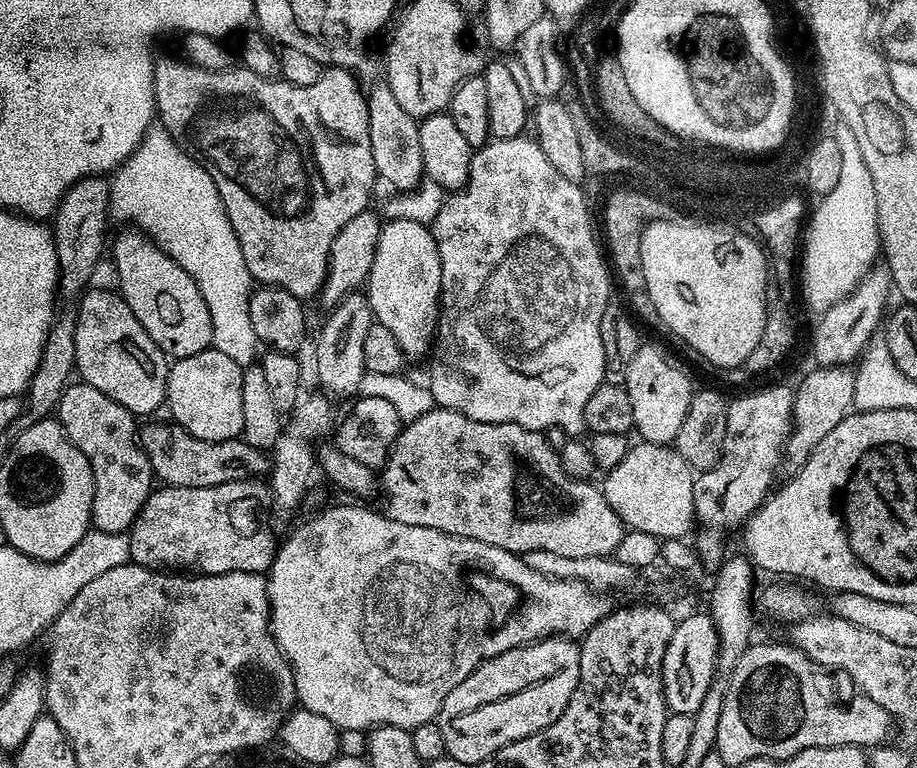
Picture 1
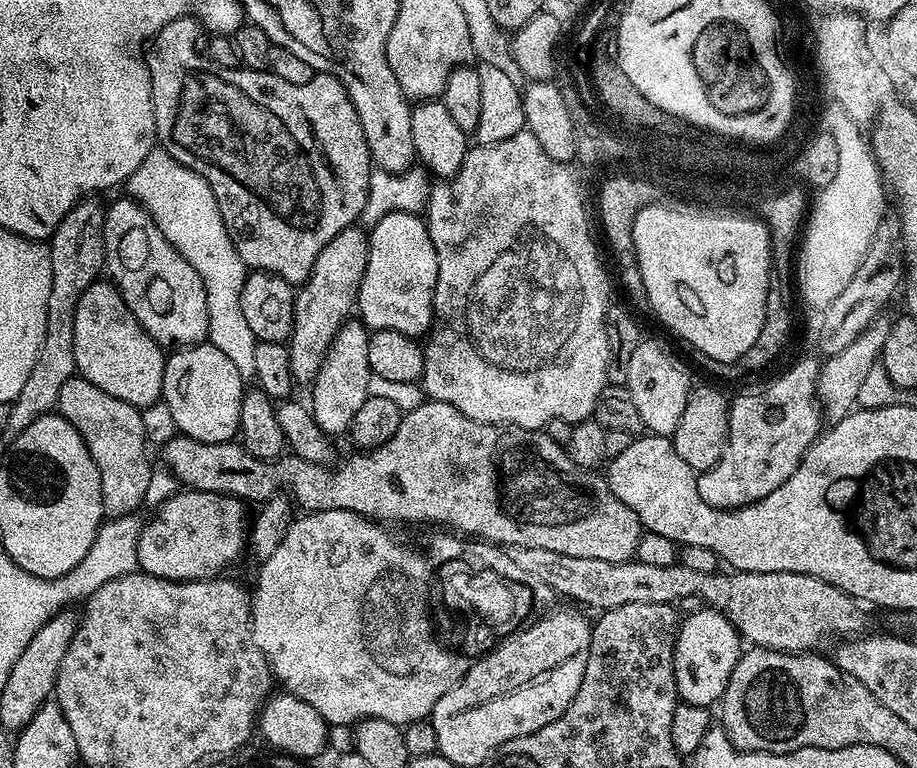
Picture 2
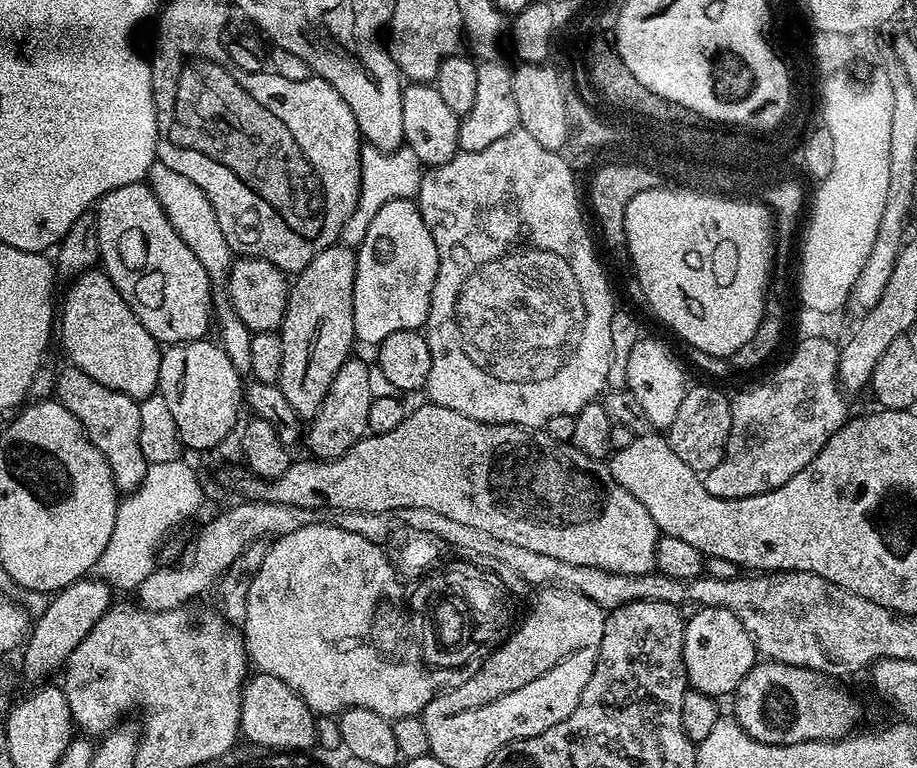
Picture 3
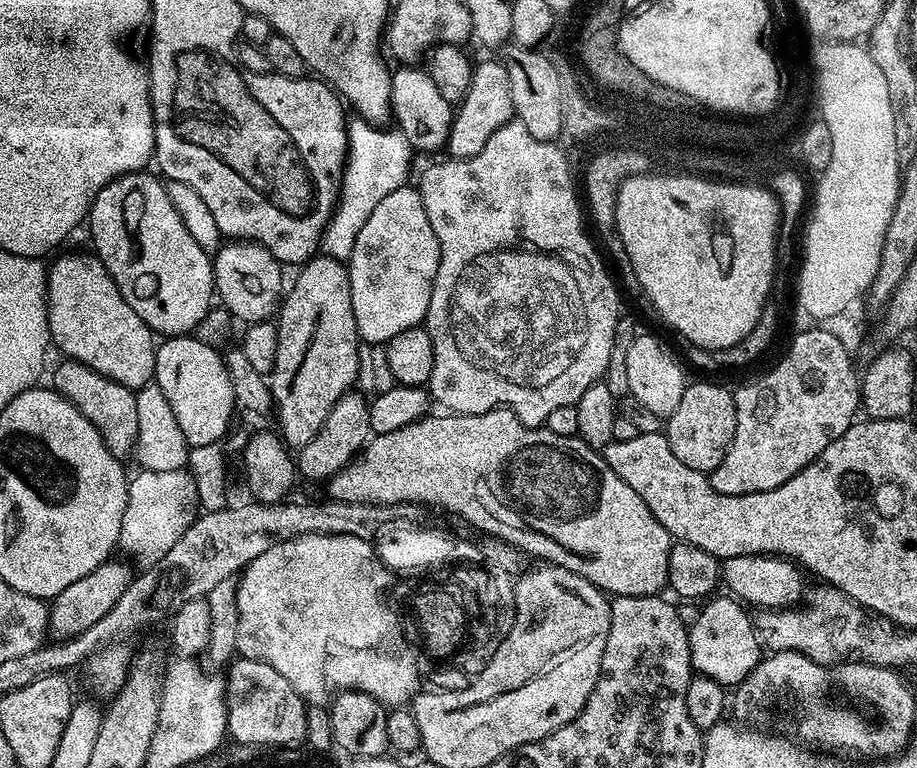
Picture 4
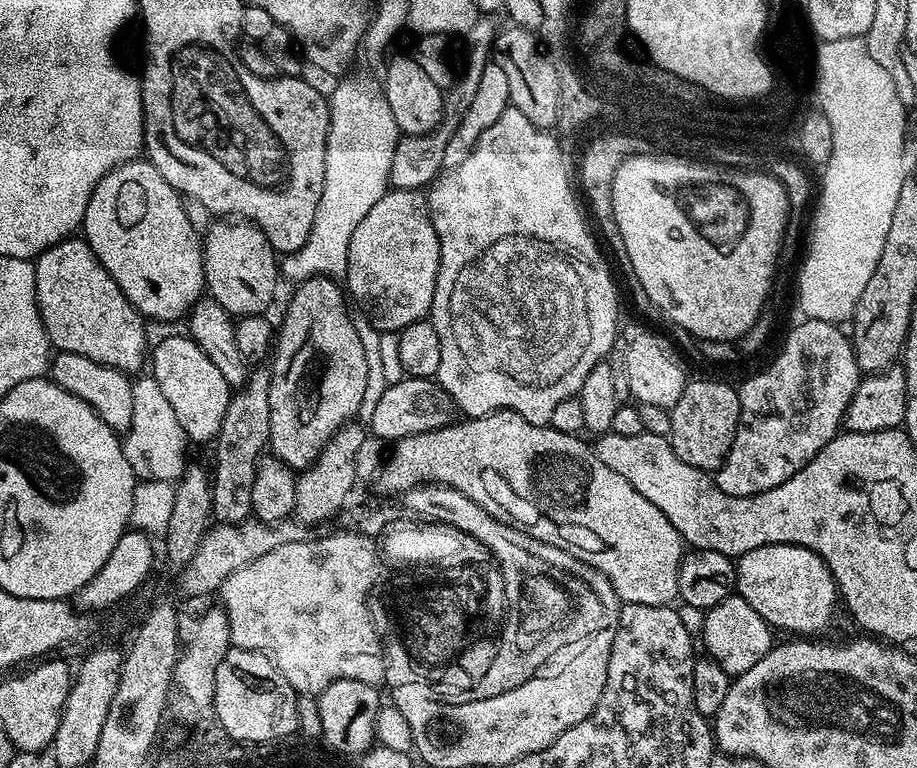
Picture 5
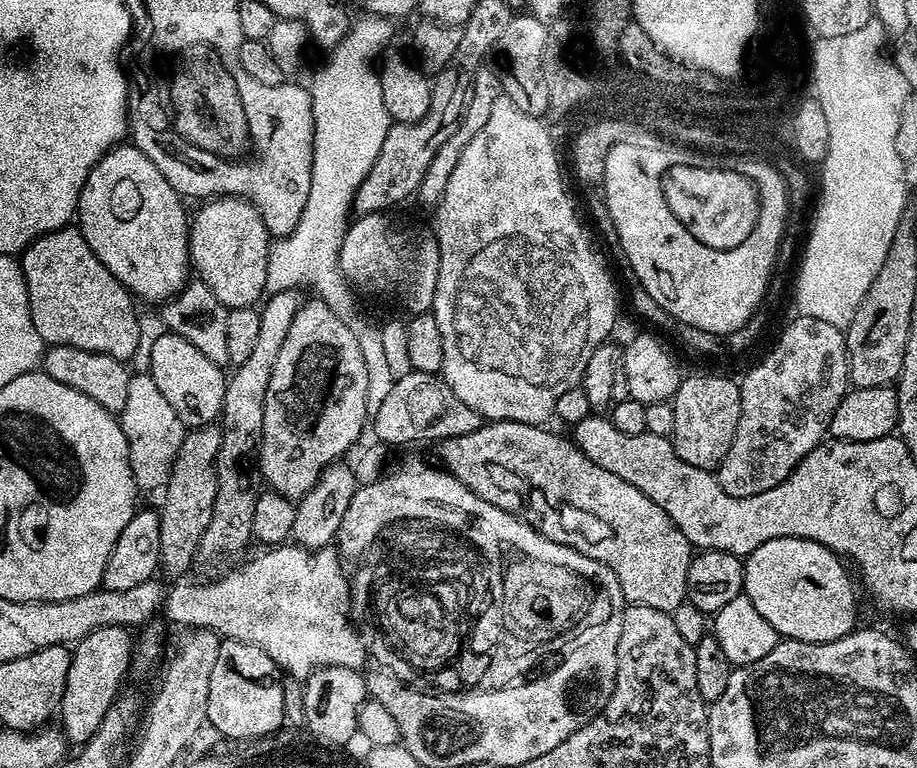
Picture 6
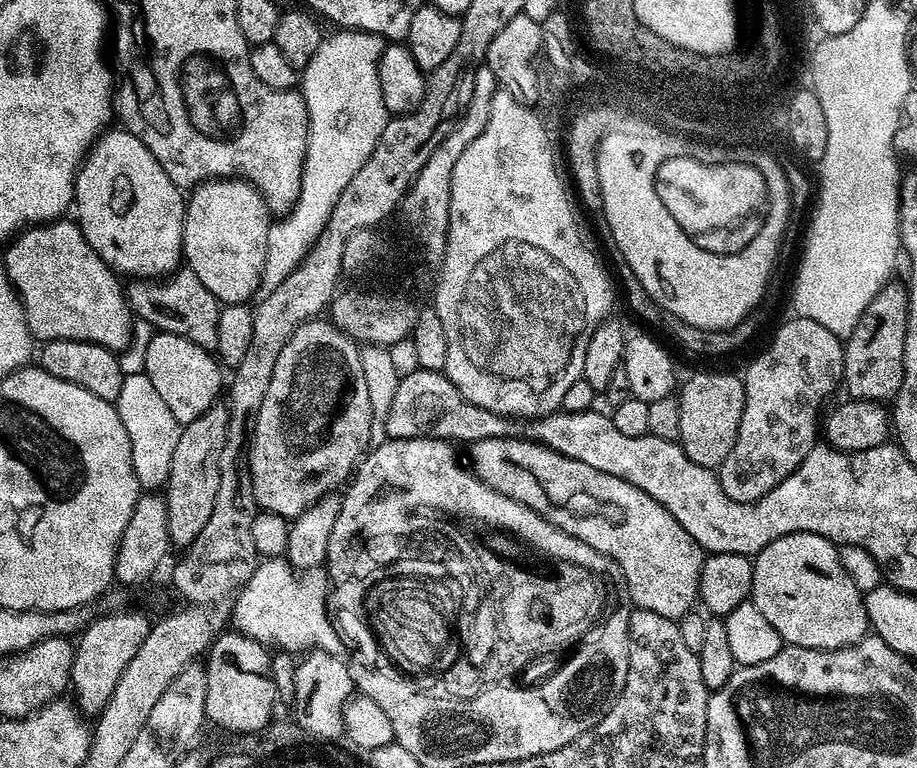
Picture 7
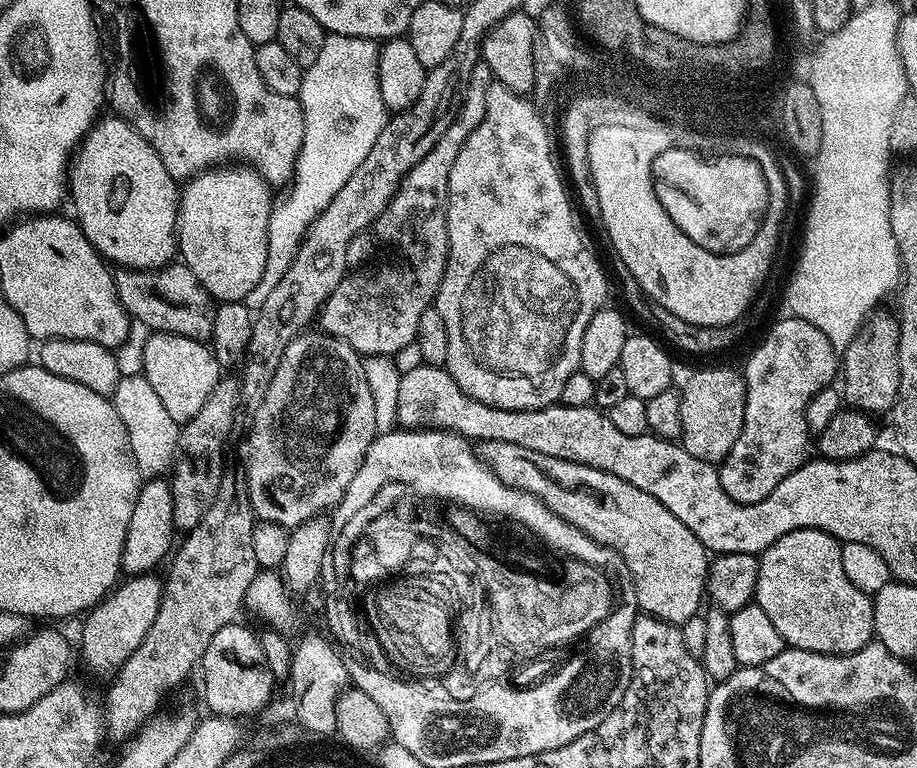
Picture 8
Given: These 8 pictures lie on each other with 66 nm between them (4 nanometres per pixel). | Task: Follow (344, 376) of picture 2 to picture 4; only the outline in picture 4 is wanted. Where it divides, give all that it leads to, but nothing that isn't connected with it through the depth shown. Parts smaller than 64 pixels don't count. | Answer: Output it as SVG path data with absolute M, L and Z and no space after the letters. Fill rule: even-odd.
M359 391L347 392L330 410L326 422L314 434L314 438L298 452L298 472L308 480L327 482L340 473L351 460L360 455L373 435L370 426L369 401ZM364 399L364 400L363 400Z

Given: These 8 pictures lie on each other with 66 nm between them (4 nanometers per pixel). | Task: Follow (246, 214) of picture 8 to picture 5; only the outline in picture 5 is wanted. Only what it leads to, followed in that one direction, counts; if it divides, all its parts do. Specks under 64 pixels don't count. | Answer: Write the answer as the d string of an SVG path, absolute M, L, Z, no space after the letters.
M220 218L209 223L202 236L204 249L204 286L207 295L227 310L229 316L258 316L267 313L276 296L276 260L278 254L270 246L266 234L256 224L239 218Z

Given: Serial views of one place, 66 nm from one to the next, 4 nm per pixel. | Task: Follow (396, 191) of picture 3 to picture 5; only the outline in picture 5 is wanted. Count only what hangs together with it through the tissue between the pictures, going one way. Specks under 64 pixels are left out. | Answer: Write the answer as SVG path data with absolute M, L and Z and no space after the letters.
M344 78L333 90L328 101L328 141L326 142L326 174L322 186L322 196L318 202L318 210L314 214L314 224L310 226L310 236L306 242L287 257L288 272L293 281L309 280L311 276L330 276L340 278L348 271L348 251L350 238L354 230L358 230L358 222L370 214L370 206L378 202L384 193L389 191L390 162L394 162L394 150L402 135L398 122L394 122L394 114L390 114L390 106L384 97L384 89L379 83L367 84L364 80L348 80Z

